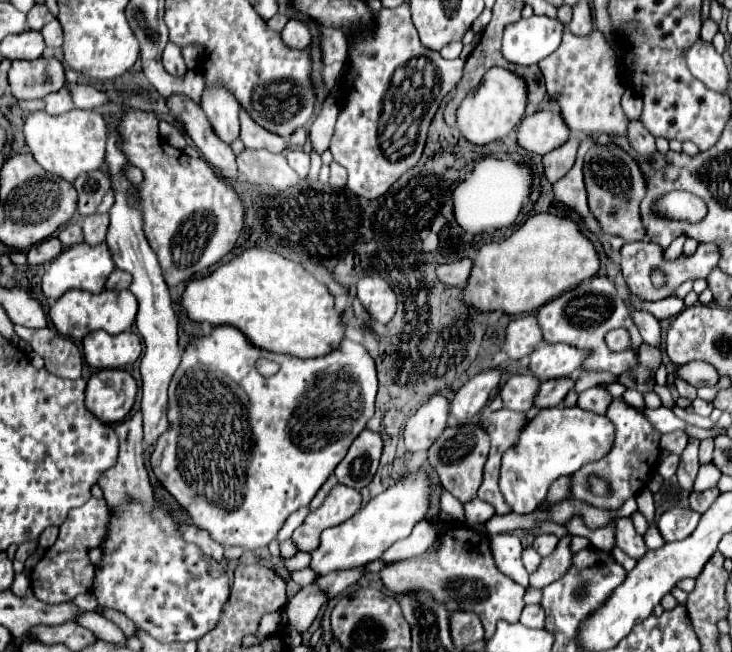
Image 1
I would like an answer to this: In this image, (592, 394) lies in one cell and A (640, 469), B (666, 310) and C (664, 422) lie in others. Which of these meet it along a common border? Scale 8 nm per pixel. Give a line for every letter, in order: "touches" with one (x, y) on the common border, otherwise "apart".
A: touches (608, 406)
B: apart
C: apart

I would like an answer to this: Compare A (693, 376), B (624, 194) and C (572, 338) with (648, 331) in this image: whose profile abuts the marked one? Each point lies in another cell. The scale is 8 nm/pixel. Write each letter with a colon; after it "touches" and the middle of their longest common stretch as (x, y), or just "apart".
A: apart
B: apart
C: touches (636, 327)

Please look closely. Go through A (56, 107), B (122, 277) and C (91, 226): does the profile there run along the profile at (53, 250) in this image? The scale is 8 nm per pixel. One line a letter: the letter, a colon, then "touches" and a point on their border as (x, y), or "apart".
A: apart
B: apart
C: apart

